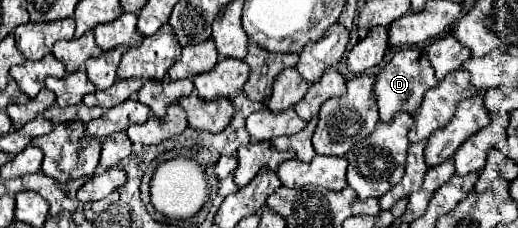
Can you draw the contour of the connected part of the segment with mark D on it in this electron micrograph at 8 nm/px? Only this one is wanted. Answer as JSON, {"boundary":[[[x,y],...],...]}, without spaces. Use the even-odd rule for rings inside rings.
{"boundary":[[[406,47],[406,49],[396,51],[392,61],[378,73],[376,83],[374,83],[374,95],[376,95],[376,105],[380,111],[380,121],[392,121],[394,113],[400,113],[400,111],[416,115],[424,93],[436,85],[438,85],[438,79],[422,49]]]}

